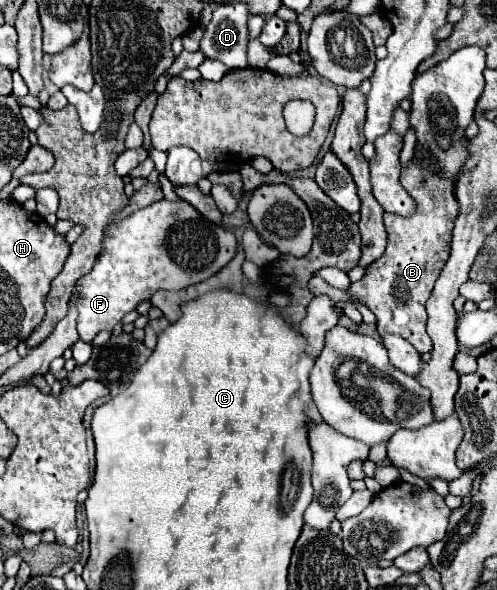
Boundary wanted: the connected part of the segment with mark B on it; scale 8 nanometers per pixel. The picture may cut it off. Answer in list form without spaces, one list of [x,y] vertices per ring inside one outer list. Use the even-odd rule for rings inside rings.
[[[414,153],[414,159],[402,171],[400,177],[402,187],[416,201],[416,213],[412,217],[384,213],[384,227],[388,231],[386,253],[378,261],[368,265],[366,277],[356,283],[350,283],[348,291],[332,287],[318,275],[310,279],[310,291],[314,295],[330,295],[334,303],[344,303],[350,301],[350,297],[354,297],[358,303],[364,303],[376,315],[380,335],[400,335],[406,341],[410,341],[420,353],[430,353],[432,341],[426,333],[426,301],[448,257],[454,217],[458,215],[458,201],[454,197],[452,181],[446,181],[436,173],[426,173],[426,169],[422,169],[422,165],[416,163],[418,153]]]

